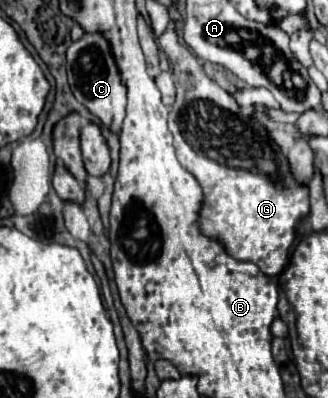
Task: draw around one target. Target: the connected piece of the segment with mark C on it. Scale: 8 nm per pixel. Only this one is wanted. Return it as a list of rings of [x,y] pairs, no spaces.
[[[85,33],[79,41],[71,43],[67,49],[67,77],[75,99],[81,101],[93,115],[97,115],[111,131],[119,131],[125,119],[127,87],[123,85],[111,45],[103,33]]]

